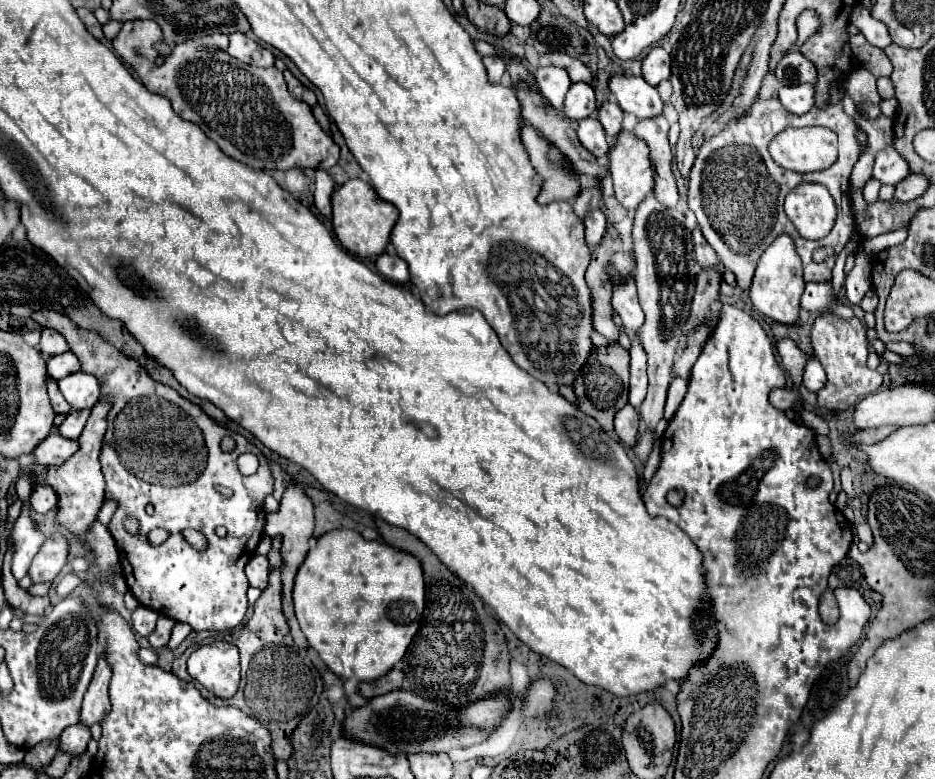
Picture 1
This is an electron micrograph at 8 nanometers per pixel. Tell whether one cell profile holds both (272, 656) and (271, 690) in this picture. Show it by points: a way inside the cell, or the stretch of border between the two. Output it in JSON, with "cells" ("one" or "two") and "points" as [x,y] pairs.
{"cells":"one","points":[[279,672]]}

